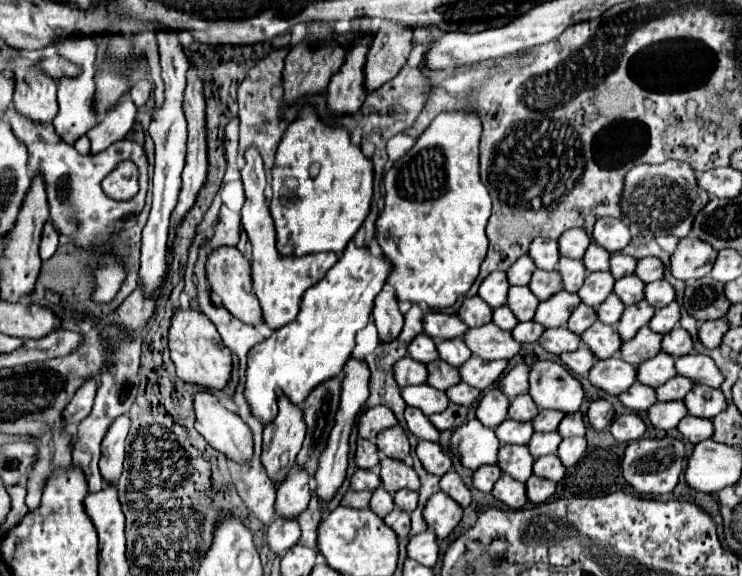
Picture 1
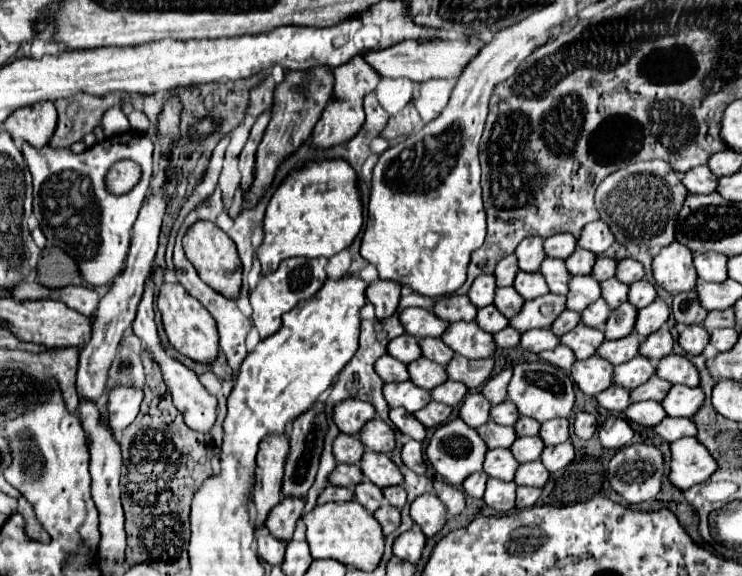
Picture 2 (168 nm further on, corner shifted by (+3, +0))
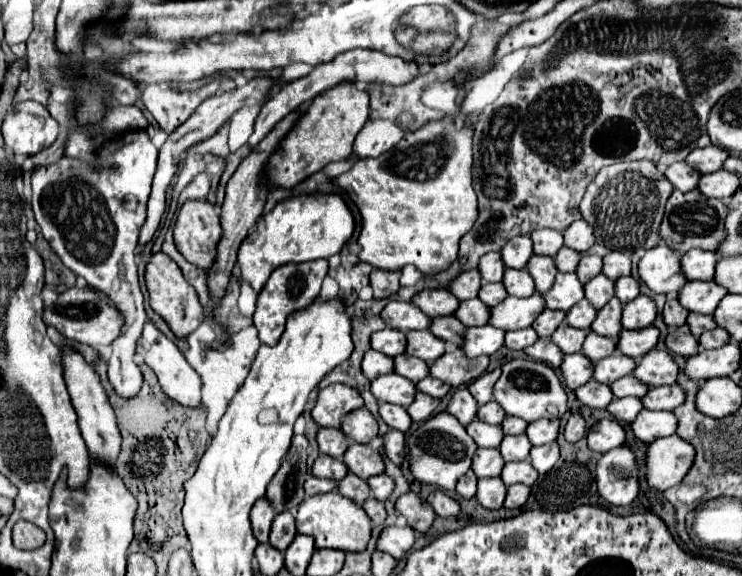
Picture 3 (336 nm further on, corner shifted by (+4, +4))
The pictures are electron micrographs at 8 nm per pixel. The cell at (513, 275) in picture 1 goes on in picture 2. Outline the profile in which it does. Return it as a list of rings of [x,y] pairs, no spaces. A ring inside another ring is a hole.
[[[507,255],[503,261],[499,261],[499,267],[495,269],[497,285],[499,285],[499,287],[509,287],[509,285],[513,285],[517,271],[519,271],[517,257],[515,257],[515,255]]]

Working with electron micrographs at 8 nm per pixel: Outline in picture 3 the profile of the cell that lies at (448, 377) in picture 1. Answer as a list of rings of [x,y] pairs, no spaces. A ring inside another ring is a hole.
[[[398,355],[394,357],[394,373],[410,379],[412,383],[422,381],[422,375],[430,375],[428,373],[428,365],[422,359],[410,357],[410,355]]]

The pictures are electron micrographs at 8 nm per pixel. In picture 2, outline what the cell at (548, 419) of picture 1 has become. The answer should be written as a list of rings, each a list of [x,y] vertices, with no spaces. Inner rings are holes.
[[[519,417],[519,421],[515,423],[517,435],[539,435],[539,429],[541,429],[541,423],[531,417]]]

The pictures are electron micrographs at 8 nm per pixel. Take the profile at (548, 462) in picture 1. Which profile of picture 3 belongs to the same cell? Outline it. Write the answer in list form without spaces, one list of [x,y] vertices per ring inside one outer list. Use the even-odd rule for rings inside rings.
[[[528,461],[510,463],[510,465],[504,465],[500,479],[502,479],[506,485],[514,485],[514,483],[532,485],[532,483],[538,479],[538,471],[536,471]]]

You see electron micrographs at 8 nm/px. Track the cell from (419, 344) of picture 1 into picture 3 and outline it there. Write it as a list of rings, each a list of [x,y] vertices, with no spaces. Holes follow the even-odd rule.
[[[388,327],[382,331],[376,331],[370,337],[370,343],[372,343],[372,349],[376,349],[388,357],[396,357],[406,351],[406,335],[402,331],[394,331]]]

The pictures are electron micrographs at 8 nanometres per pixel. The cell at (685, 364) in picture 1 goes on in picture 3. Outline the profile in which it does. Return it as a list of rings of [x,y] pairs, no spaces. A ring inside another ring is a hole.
[[[652,349],[636,363],[636,369],[632,371],[632,375],[648,387],[674,385],[678,375],[678,365],[674,363],[668,351]]]

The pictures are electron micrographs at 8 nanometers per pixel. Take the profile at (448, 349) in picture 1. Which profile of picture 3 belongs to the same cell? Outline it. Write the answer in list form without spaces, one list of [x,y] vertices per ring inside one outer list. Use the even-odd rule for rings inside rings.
[[[428,329],[424,331],[408,331],[406,333],[406,353],[412,357],[418,357],[426,363],[434,363],[444,351],[446,345],[442,339],[434,337]]]

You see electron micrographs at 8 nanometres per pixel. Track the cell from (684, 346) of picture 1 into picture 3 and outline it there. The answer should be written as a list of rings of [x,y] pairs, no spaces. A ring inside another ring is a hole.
[[[644,327],[644,329],[636,329],[636,331],[628,331],[622,329],[618,341],[616,341],[616,349],[632,359],[640,359],[644,357],[658,341],[658,329],[656,327]]]

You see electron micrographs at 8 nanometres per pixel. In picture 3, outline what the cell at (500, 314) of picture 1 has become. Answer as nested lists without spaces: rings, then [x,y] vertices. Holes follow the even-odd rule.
[[[466,299],[466,301],[460,301],[458,309],[454,311],[454,317],[460,319],[462,325],[466,327],[478,327],[488,323],[490,309],[488,305],[482,305],[482,301],[478,299]]]

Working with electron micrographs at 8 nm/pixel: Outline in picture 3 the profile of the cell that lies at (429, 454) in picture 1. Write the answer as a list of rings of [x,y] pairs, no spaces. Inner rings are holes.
[[[390,429],[386,435],[382,435],[382,447],[384,447],[384,453],[386,457],[400,465],[404,461],[404,433],[396,431],[396,429]]]

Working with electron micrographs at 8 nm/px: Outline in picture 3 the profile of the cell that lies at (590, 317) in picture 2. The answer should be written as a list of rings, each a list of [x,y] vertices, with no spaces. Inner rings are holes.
[[[586,299],[578,301],[574,307],[570,307],[566,311],[566,323],[576,329],[588,329],[592,325],[594,317],[596,317],[596,311],[592,305],[588,305]]]

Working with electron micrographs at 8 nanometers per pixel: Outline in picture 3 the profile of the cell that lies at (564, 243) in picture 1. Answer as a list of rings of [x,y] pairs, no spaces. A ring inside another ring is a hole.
[[[536,229],[534,233],[530,233],[530,239],[534,243],[534,253],[536,255],[552,257],[564,245],[562,233],[554,231],[554,229]]]

